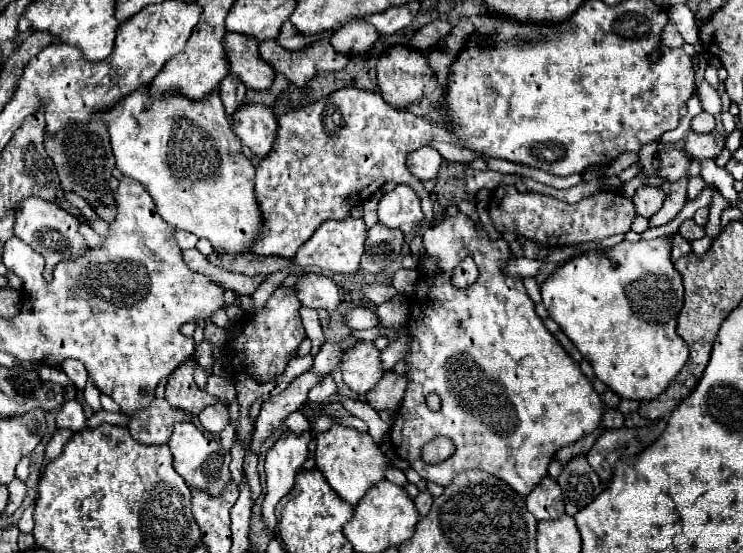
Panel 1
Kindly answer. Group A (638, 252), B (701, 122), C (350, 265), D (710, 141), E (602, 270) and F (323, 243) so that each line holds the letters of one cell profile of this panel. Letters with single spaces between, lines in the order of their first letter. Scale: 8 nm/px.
A E
B
C F
D

